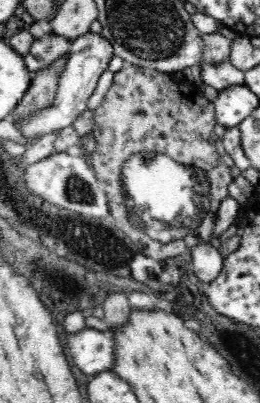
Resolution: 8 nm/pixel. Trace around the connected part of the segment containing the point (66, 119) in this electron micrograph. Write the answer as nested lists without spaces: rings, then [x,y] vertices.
[[[90,31],[71,40],[63,70],[59,73],[59,78],[57,79],[57,92],[53,103],[48,109],[42,109],[42,111],[34,113],[30,119],[22,121],[18,129],[21,130],[25,137],[32,139],[36,135],[44,135],[55,129],[71,126],[76,117],[82,111],[88,109],[88,99],[90,99],[94,89],[96,89],[96,83],[100,79],[100,75],[104,71],[108,71],[110,59],[115,56],[114,46],[102,34]]]

